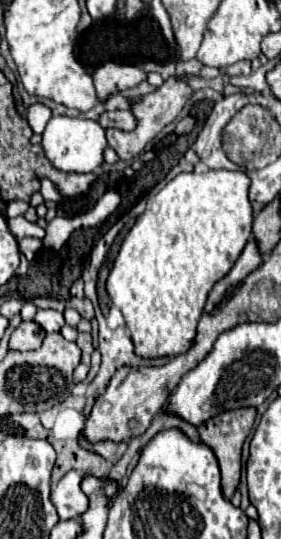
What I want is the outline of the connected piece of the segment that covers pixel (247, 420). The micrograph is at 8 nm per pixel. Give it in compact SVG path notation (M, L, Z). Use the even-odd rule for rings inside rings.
M242 407L242 409L232 409L232 411L224 411L208 421L204 421L198 431L200 431L200 441L206 443L208 447L212 447L212 451L216 453L218 457L218 463L220 463L220 471L222 471L222 491L224 491L224 497L230 499L232 493L236 491L238 487L238 481L240 481L240 469L242 469L242 445L246 441L246 437L250 435L252 431L252 425L254 425L254 419L256 419L256 407Z

